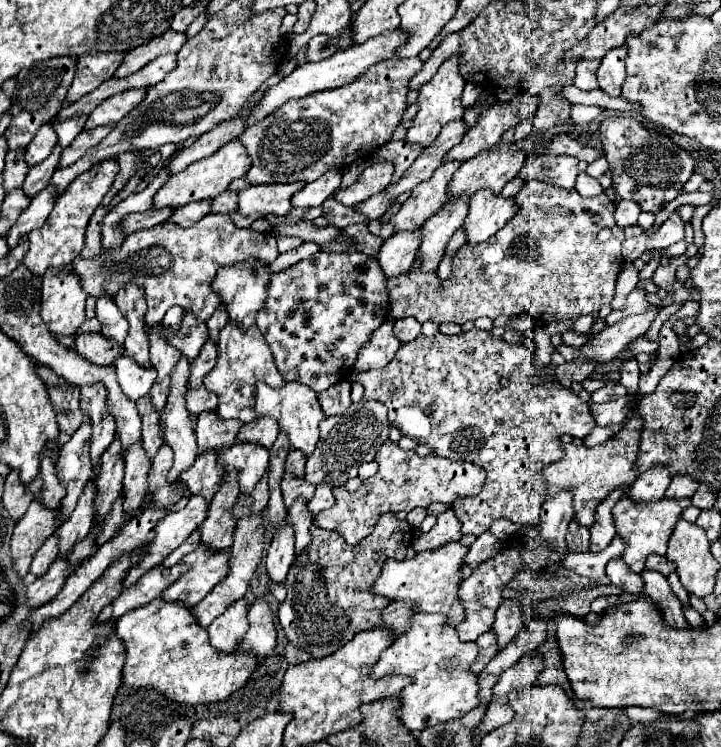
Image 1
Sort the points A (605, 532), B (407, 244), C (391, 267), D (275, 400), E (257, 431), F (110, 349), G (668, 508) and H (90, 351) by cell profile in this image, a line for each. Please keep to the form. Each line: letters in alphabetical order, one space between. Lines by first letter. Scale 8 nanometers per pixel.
A
B C
D
E
F H
G

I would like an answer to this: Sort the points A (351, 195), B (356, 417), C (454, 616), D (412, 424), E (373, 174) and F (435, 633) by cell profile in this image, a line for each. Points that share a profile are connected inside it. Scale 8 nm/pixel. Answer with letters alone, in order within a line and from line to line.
A E
B
C
D
F

